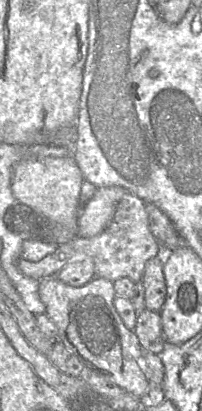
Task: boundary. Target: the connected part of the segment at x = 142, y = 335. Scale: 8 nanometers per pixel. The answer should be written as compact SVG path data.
M144 309L137 316L133 332L144 351L158 355L164 349L166 340L159 312Z

